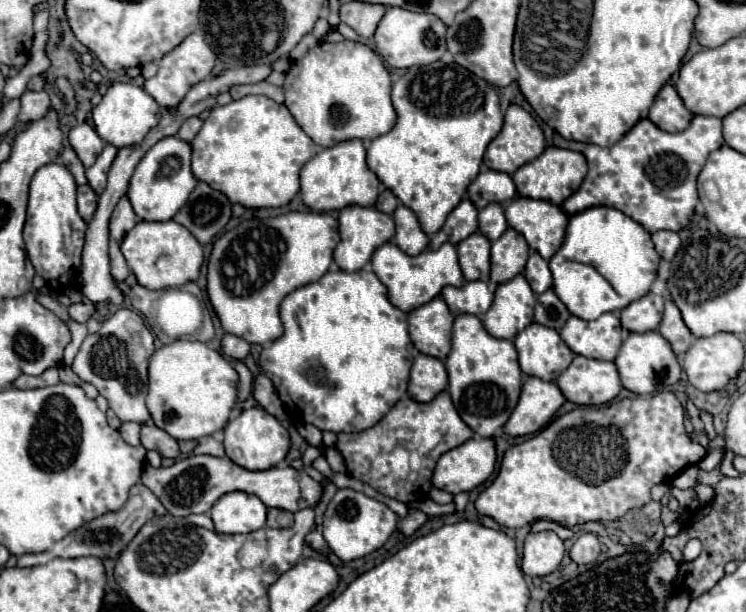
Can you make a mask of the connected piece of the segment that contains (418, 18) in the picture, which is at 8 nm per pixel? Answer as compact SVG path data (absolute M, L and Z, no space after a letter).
M388 8L376 28L374 40L378 46L378 54L390 68L420 68L440 60L446 52L446 24L442 24L442 20L438 20L434 14L418 14L404 8Z

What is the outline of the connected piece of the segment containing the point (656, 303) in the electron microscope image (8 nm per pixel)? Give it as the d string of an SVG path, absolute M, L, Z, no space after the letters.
M646 294L620 312L622 328L628 332L650 332L656 330L664 312L664 298L656 294Z

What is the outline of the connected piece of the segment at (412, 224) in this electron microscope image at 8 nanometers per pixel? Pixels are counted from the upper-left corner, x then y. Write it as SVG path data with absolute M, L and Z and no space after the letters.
M400 204L394 210L392 216L394 216L394 222L396 222L394 242L398 244L398 248L402 248L410 256L418 256L418 252L428 248L430 238L422 232L418 218L414 216L414 212L410 212L410 208Z

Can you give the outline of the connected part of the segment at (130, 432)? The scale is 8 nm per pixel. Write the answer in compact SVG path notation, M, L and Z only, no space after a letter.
M124 422L120 426L120 434L122 434L122 438L128 444L132 444L132 446L138 446L140 444L140 426L136 422Z

